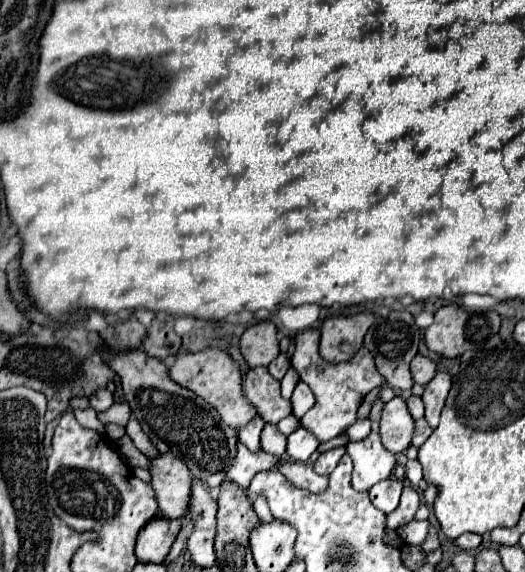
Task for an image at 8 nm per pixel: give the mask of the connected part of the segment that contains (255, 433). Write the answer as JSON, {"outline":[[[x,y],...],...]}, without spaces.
{"outline":[[[255,418],[249,426],[245,426],[245,428],[241,428],[241,430],[237,432],[239,442],[243,442],[251,452],[261,452],[261,442],[259,442],[259,438],[261,438],[263,426],[265,426],[263,418]]]}

